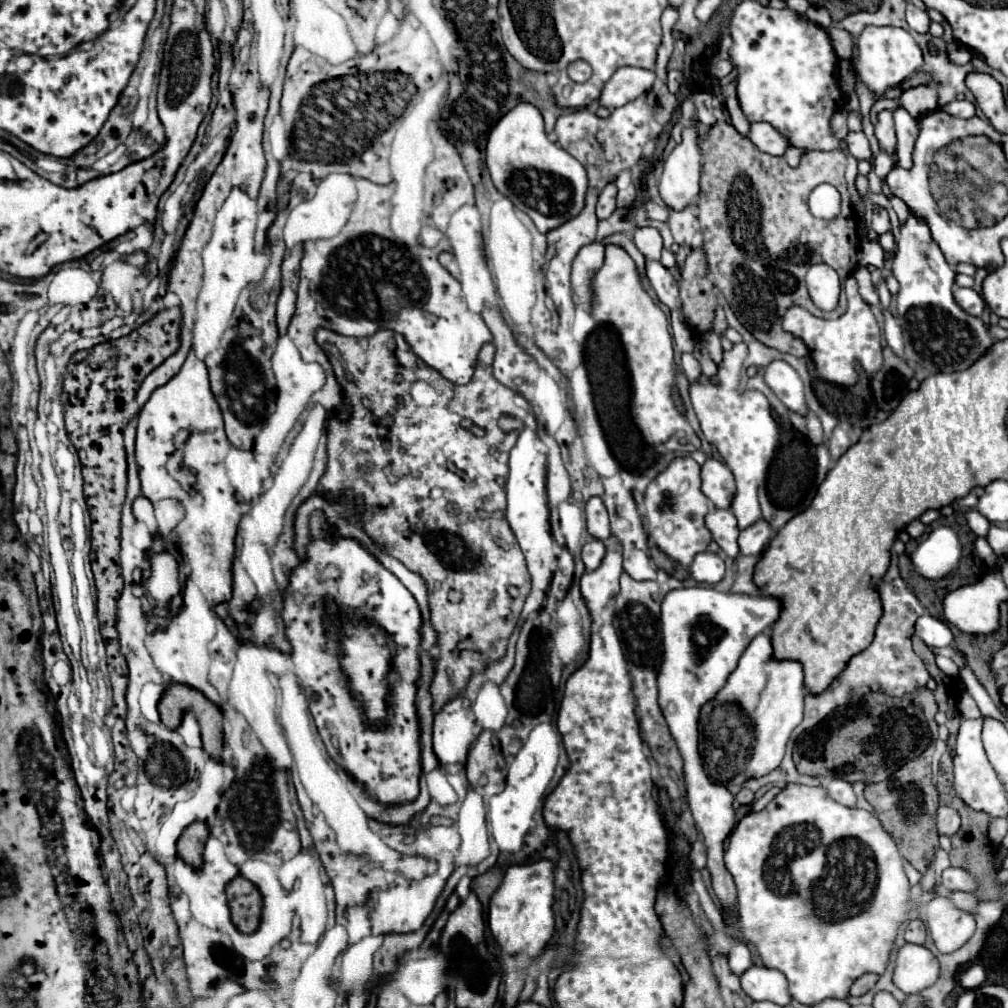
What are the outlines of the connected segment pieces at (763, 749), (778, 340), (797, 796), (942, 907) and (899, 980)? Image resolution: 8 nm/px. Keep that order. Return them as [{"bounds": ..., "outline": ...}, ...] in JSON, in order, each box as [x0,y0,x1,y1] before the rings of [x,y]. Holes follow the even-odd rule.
[{"bounds":[699,633,805,787],"outline":[[[759,633],[749,643],[745,653],[741,655],[739,665],[729,675],[725,687],[717,693],[717,697],[711,703],[707,703],[701,709],[699,751],[701,751],[703,765],[705,765],[705,771],[709,771],[707,775],[711,777],[711,781],[715,781],[719,785],[741,787],[751,777],[763,777],[763,775],[775,771],[783,761],[785,747],[787,747],[787,741],[789,741],[793,729],[803,719],[803,697],[805,697],[805,687],[803,687],[801,663],[775,661],[769,635]]]},{"bounds":[699,119,857,357],"outline":[[[725,119],[709,125],[705,129],[703,141],[703,175],[701,175],[701,193],[699,193],[699,223],[703,233],[703,251],[707,257],[707,273],[713,285],[721,289],[729,301],[737,319],[765,345],[775,347],[783,353],[795,357],[809,355],[809,349],[803,347],[803,341],[781,329],[781,317],[787,307],[801,305],[815,317],[841,317],[845,313],[845,293],[841,293],[839,307],[835,311],[821,311],[811,301],[805,287],[805,273],[815,263],[825,263],[839,273],[841,283],[857,269],[857,215],[851,207],[849,189],[845,181],[847,157],[841,149],[835,151],[807,151],[801,157],[797,167],[789,167],[785,157],[775,157],[759,151],[749,137],[741,137],[737,129]],[[819,183],[831,183],[841,193],[841,215],[831,221],[815,219],[807,207],[809,193]]]},{"bounds":[723,783,911,1005],"outline":[[[787,783],[783,791],[779,791],[769,805],[759,813],[747,813],[737,827],[731,831],[725,847],[725,867],[735,879],[737,885],[737,901],[739,901],[739,919],[731,921],[727,911],[723,911],[723,917],[731,925],[739,925],[743,937],[747,943],[755,945],[761,961],[765,967],[779,969],[789,983],[789,993],[795,1001],[805,1005],[817,1005],[825,999],[845,999],[849,997],[849,987],[857,977],[863,973],[877,973],[881,975],[887,969],[891,947],[897,937],[897,929],[903,921],[909,921],[911,911],[911,899],[909,899],[909,881],[903,869],[903,857],[899,853],[897,841],[893,841],[893,835],[887,833],[881,825],[881,821],[871,813],[863,809],[849,809],[833,801],[823,787],[811,787],[811,785],[799,785],[799,783]]]},{"bounds":[927,897,975,953],"outline":[[[935,897],[927,905],[927,927],[941,953],[953,953],[975,933],[971,913],[959,911],[949,897]]]},{"bounds":[893,943,939,993],"outline":[[[905,943],[895,961],[893,983],[903,993],[919,993],[933,985],[939,977],[939,965],[935,955],[917,943]]]}]

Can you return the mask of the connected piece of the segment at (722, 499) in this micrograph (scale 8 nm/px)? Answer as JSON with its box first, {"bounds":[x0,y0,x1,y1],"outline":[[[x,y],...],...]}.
{"bounds":[701,457,735,509],"outline":[[[713,457],[707,459],[707,463],[701,467],[701,491],[713,501],[717,509],[729,509],[735,493],[735,481],[733,473],[729,473],[729,467]]]}

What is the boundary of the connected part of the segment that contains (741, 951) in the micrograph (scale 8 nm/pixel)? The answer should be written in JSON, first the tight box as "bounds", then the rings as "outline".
{"bounds":[729,941,753,975],"outline":[[[737,941],[735,947],[729,951],[729,967],[731,967],[731,971],[733,971],[735,975],[741,975],[741,973],[745,973],[751,965],[753,965],[753,961],[751,961],[751,951],[749,951],[749,947],[747,947],[745,943]]]}

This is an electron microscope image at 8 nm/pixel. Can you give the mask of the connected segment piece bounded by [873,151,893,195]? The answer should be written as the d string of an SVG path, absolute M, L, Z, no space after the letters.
M881 151L881 153L879 153L879 155L875 155L875 159L873 159L873 169L875 169L877 177L881 179L883 192L886 195L890 195L886 184L886 177L889 175L889 171L893 169L893 159Z

